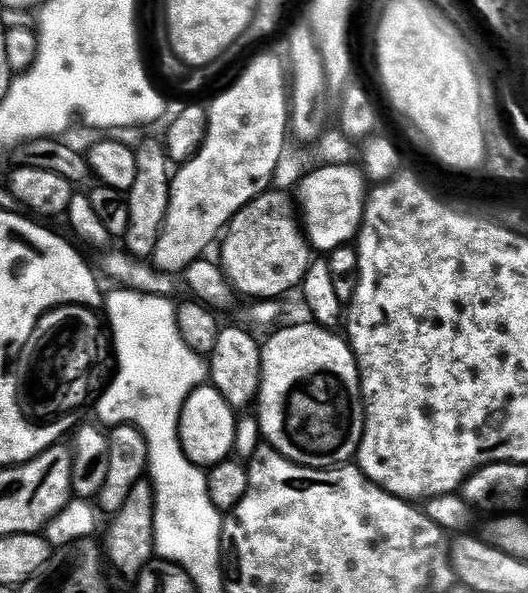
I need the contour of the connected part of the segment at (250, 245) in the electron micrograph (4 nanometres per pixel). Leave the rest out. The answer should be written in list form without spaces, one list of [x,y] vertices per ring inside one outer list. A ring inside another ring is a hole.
[[[264,192],[245,208],[231,215],[222,235],[221,269],[236,291],[248,294],[251,300],[282,299],[291,289],[302,287],[303,279],[313,261],[309,245],[293,202],[283,194]],[[291,206],[292,210],[291,211]],[[295,213],[295,214],[294,214]]]

